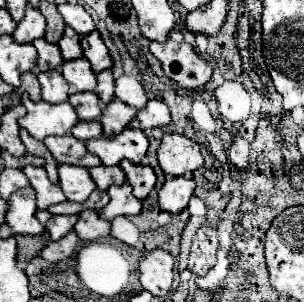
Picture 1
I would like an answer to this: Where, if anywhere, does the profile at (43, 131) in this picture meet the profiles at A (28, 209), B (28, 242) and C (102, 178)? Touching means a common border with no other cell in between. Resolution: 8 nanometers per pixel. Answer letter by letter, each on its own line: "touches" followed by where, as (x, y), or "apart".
A: apart
B: apart
C: apart

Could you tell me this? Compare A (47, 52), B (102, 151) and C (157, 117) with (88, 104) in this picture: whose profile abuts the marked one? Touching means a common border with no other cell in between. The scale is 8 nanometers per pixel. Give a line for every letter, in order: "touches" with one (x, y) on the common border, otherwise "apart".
A: apart
B: apart
C: apart

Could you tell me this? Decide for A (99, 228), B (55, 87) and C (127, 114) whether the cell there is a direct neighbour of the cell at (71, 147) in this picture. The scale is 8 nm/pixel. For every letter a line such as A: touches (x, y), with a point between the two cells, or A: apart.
A: apart
B: apart
C: apart

